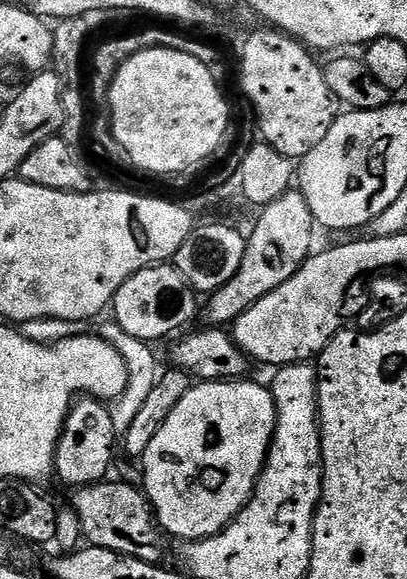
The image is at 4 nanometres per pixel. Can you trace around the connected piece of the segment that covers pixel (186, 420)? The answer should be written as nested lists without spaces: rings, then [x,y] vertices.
[[[244,377],[196,382],[185,393],[185,397],[181,397],[181,401],[177,401],[177,409],[173,409],[173,413],[169,413],[169,417],[165,417],[161,429],[157,429],[157,437],[153,437],[153,441],[149,441],[149,449],[145,449],[145,453],[141,457],[141,463],[143,463],[141,487],[147,500],[151,503],[151,508],[155,511],[155,517],[160,528],[168,536],[176,535],[179,541],[194,541],[213,537],[225,530],[239,516],[243,506],[251,500],[251,494],[255,492],[259,474],[263,472],[267,454],[271,448],[271,439],[275,436],[275,398],[271,395],[270,386],[264,385],[262,387],[261,384],[250,383],[249,380],[250,378]]]

